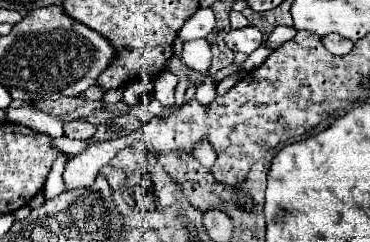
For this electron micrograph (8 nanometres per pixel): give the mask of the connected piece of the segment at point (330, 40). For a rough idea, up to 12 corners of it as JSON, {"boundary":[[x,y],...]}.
{"boundary":[[334,33],[320,41],[332,55],[346,55],[354,47]]}

